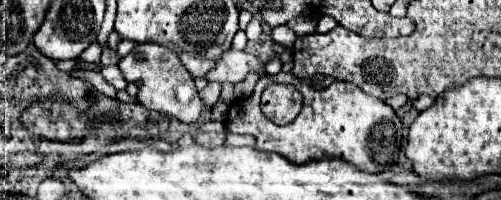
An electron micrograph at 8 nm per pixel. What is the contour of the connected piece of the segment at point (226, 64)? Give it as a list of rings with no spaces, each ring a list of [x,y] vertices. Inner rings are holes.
[[[230,49],[224,53],[224,59],[220,59],[216,71],[212,71],[212,75],[208,75],[206,79],[216,81],[216,83],[240,83],[252,71],[258,75],[264,75],[266,63],[246,51]]]

